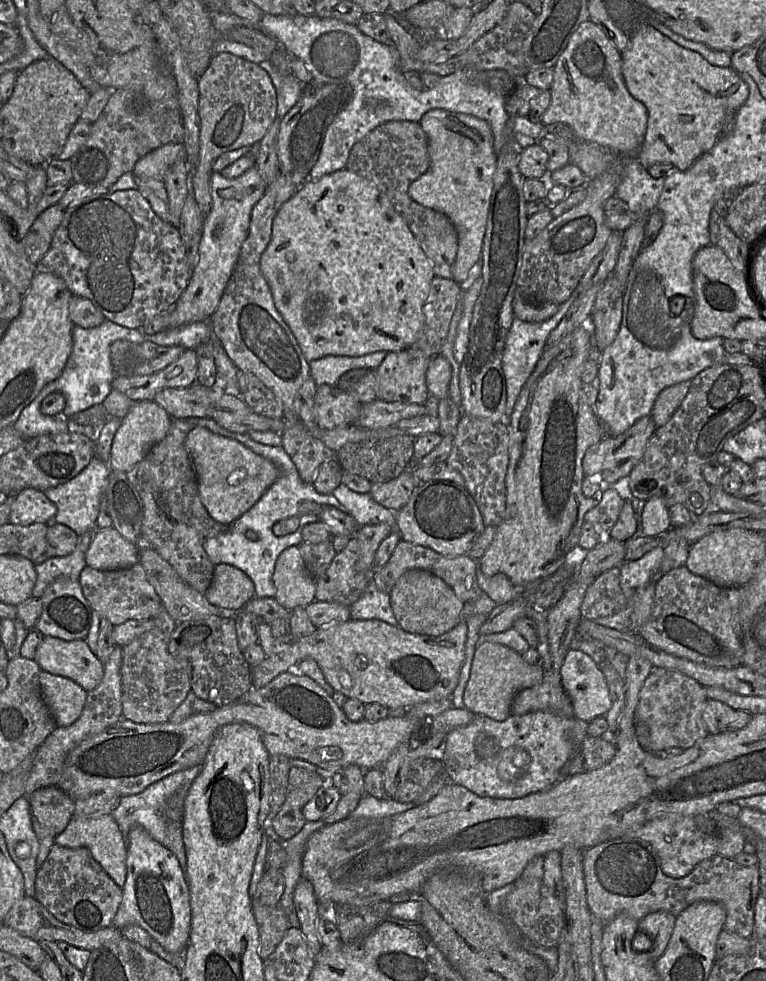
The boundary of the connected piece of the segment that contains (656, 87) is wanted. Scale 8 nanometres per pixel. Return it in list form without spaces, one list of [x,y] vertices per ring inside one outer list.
[[[645,20],[641,21],[629,34],[629,46],[621,53],[626,87],[646,107],[648,114],[644,141],[637,158],[646,169],[654,164],[670,164],[679,171],[686,171],[719,140],[725,116],[738,111],[745,103],[749,95],[748,86],[733,67],[711,65],[698,53],[681,47]]]

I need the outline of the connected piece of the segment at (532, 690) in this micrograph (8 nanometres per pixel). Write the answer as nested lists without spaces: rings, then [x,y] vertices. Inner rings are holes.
[[[553,668],[545,672],[541,683],[519,691],[512,701],[512,715],[536,711],[547,711],[565,718],[574,717],[573,704],[563,688],[560,672]]]

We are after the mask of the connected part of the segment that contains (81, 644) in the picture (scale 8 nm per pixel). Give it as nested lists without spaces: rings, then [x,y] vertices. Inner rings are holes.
[[[44,636],[34,660],[41,670],[69,678],[86,692],[96,688],[103,677],[103,663],[90,650],[85,639],[66,641]]]

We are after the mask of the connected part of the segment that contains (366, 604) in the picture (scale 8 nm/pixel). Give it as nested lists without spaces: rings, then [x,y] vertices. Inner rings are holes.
[[[371,579],[362,596],[350,606],[350,619],[377,619],[393,626],[399,626],[393,613],[390,594],[379,590]]]

